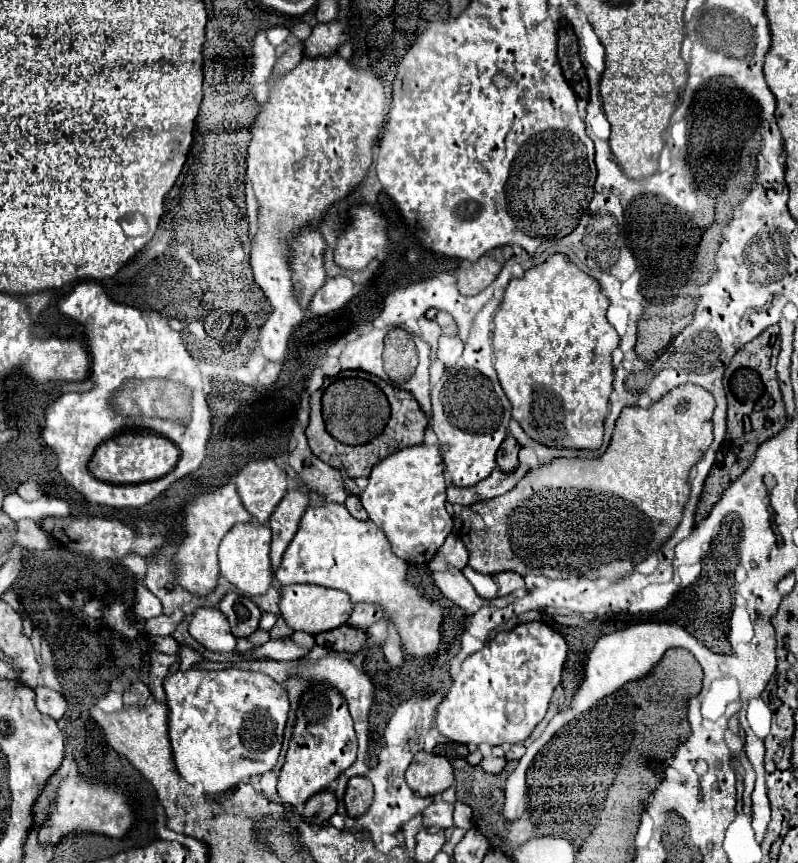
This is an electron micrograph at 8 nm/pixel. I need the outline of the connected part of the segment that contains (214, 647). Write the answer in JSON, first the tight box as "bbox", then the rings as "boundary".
{"bbox":[188,608,236,652],"boundary":[[[198,608],[190,618],[188,632],[206,650],[212,650],[212,652],[236,650],[236,638],[230,632],[230,624],[218,608]]]}

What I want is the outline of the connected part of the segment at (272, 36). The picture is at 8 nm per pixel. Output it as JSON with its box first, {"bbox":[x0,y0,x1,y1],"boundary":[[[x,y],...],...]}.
{"bbox":[268,26,288,46],"boundary":[[[276,26],[276,28],[270,28],[268,30],[268,40],[274,44],[274,46],[280,46],[286,38],[288,38],[288,28],[284,28],[284,26]]]}

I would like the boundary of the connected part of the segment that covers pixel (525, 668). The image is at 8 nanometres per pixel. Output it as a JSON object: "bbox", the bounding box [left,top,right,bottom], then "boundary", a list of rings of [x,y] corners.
{"bbox":[436,621,568,744],"boundary":[[[543,621],[518,624],[510,632],[500,632],[494,640],[490,640],[482,650],[474,652],[470,658],[462,662],[462,670],[454,676],[450,692],[438,706],[436,726],[442,736],[458,744],[518,744],[524,742],[534,726],[544,718],[548,710],[548,702],[552,698],[552,690],[560,684],[562,666],[568,654],[566,640],[546,626]]]}

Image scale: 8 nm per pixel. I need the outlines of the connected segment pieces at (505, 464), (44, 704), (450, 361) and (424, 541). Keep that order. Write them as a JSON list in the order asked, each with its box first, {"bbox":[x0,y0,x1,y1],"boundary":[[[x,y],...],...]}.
[{"bbox":[496,436,520,472],"boundary":[[[506,436],[506,440],[502,442],[502,446],[498,450],[498,456],[496,456],[498,468],[504,472],[516,470],[518,468],[518,450],[520,450],[520,444],[514,440],[514,436]]]},{"bbox":[36,686,66,720],"boundary":[[[38,686],[36,688],[36,708],[42,710],[44,714],[52,716],[54,720],[60,720],[66,712],[66,700],[60,692],[54,692],[50,688]]]},{"bbox":[438,334,462,366],"boundary":[[[442,334],[440,336],[440,344],[438,344],[438,358],[444,362],[444,366],[454,366],[456,360],[462,356],[462,340],[460,336],[448,336]]]},{"bbox":[360,444,454,564],"boundary":[[[418,444],[414,448],[398,450],[376,464],[366,490],[360,494],[370,520],[386,534],[394,554],[408,564],[428,564],[454,528],[454,522],[444,508],[446,482],[442,464],[438,446]]]}]

